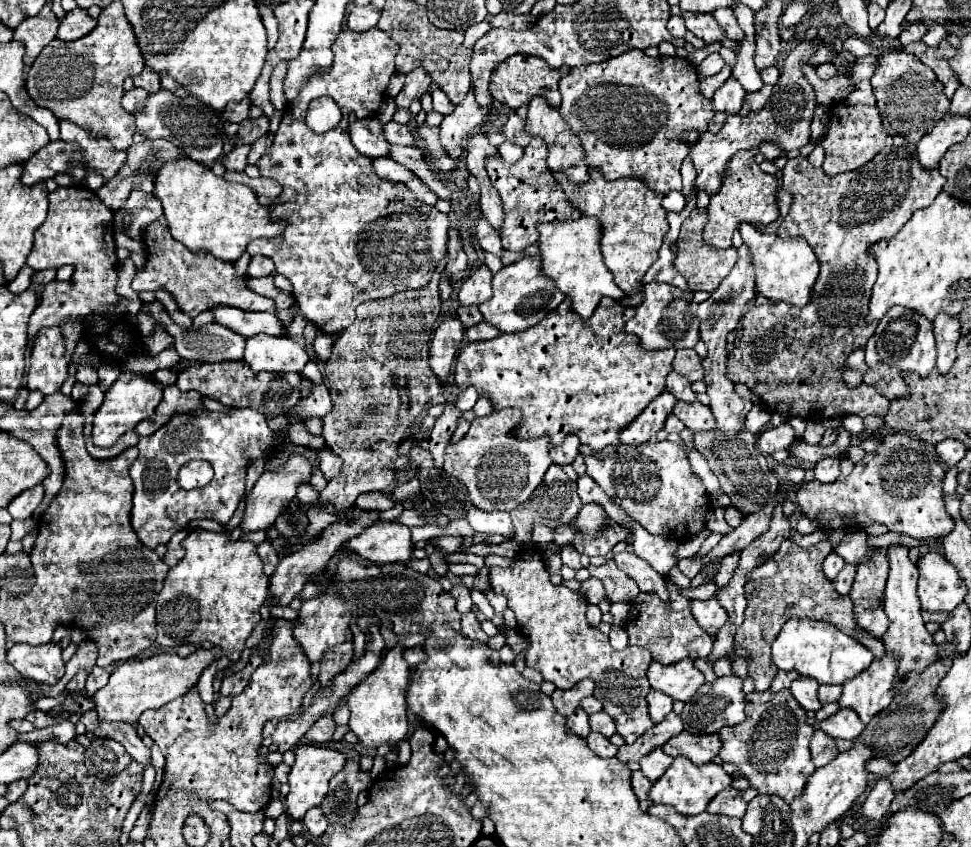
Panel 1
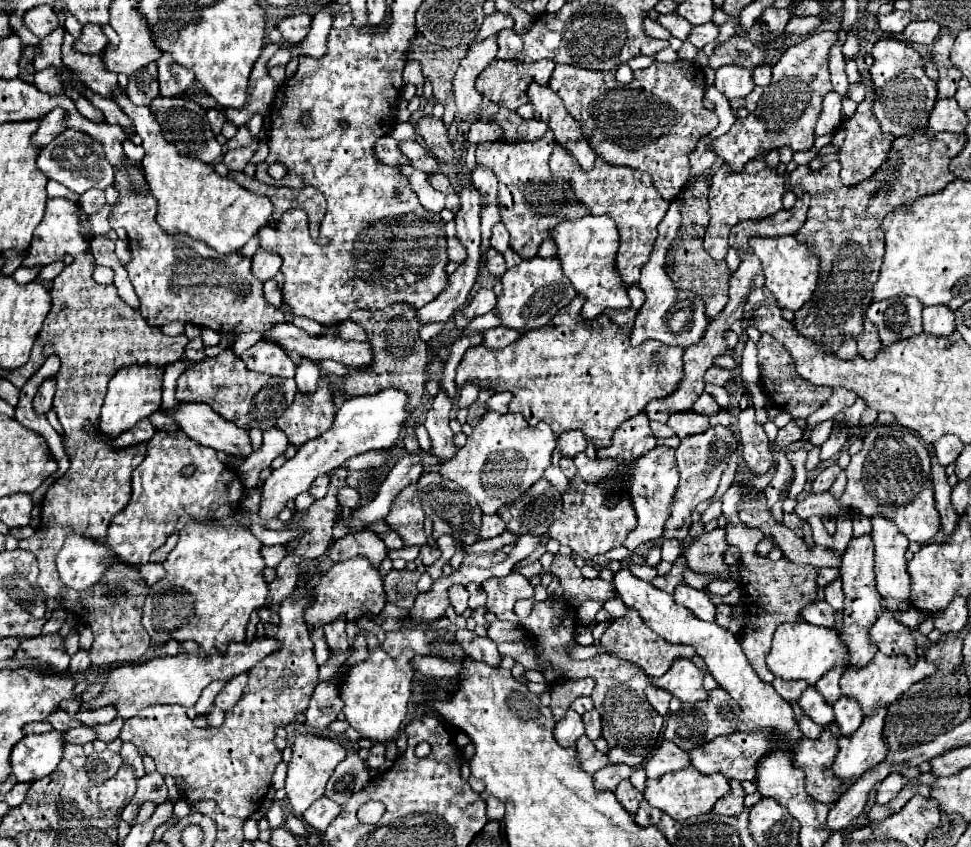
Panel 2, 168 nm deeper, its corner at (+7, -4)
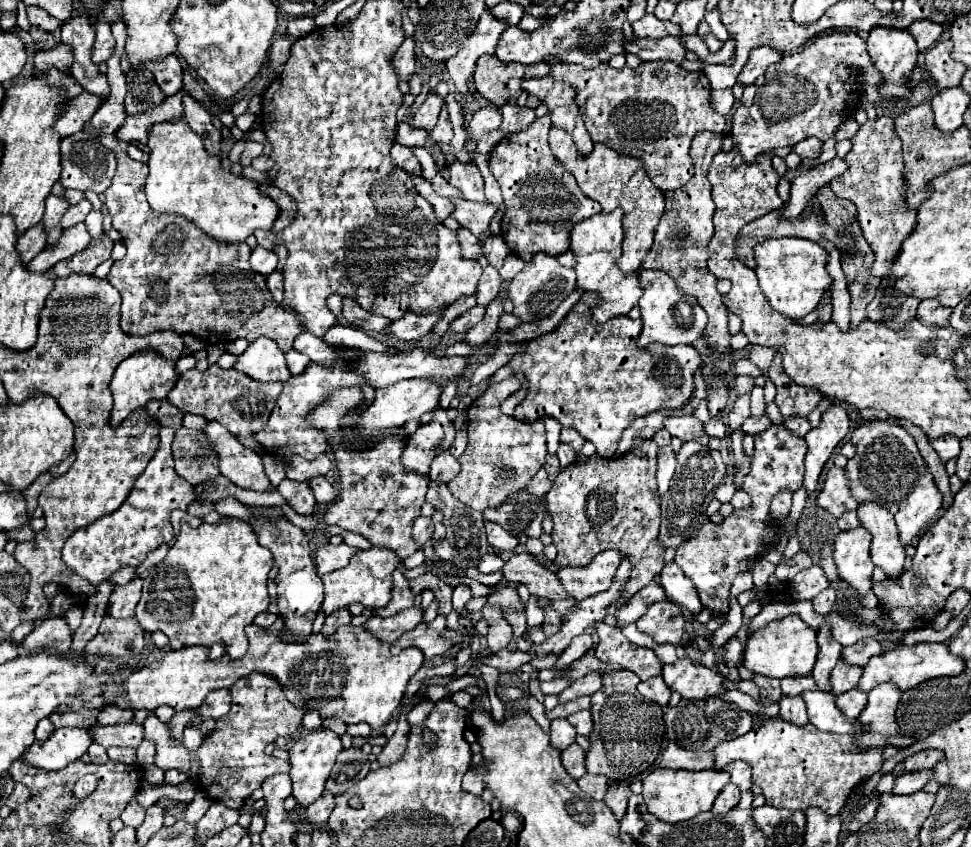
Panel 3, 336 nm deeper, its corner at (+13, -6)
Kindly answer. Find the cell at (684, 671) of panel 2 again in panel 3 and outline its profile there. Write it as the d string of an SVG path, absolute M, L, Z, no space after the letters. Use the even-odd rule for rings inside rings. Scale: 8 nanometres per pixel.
M690 657L664 665L662 677L672 691L678 691L686 699L708 699L726 691L724 675L694 663Z

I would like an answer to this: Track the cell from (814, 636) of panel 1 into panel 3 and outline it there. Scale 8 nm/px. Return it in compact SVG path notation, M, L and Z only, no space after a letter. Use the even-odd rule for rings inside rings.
M788 615L770 621L766 627L756 629L748 635L742 663L752 673L784 679L792 675L808 675L816 663L816 653L818 653L816 629L806 625L798 615Z

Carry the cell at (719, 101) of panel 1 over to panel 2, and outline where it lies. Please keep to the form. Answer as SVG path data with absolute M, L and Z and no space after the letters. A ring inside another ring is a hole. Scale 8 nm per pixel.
M720 67L716 71L716 81L714 87L726 97L726 99L736 99L736 97L746 97L754 89L752 81L752 71L742 69L742 67Z

